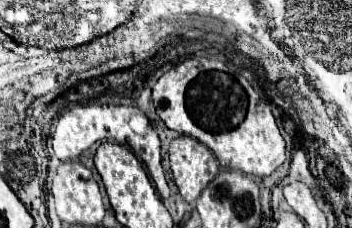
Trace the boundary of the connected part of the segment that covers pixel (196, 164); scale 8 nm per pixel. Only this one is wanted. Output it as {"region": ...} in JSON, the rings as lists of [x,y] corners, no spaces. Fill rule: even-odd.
{"region":[[[180,135],[170,143],[170,169],[174,183],[184,201],[194,203],[204,187],[218,175],[218,161],[214,153],[198,139]]]}

